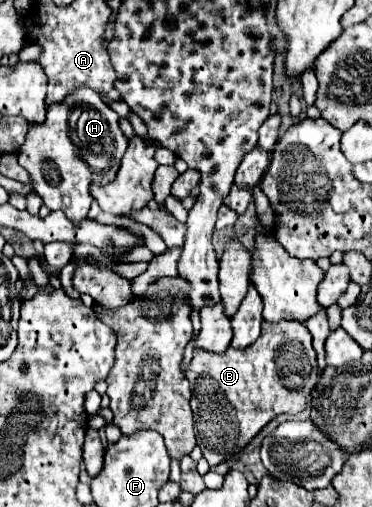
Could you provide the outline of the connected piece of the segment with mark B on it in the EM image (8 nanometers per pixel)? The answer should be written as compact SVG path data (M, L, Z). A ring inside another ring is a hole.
M263 321L259 339L247 347L247 351L235 351L229 347L223 355L211 355L207 351L195 351L191 369L185 371L191 381L191 409L193 427L197 433L197 445L211 467L223 463L223 459L233 457L243 451L247 443L277 415L291 413L297 415L305 409L307 397L319 379L319 367L315 359L315 349L311 345L311 335L303 323L267 323Z

